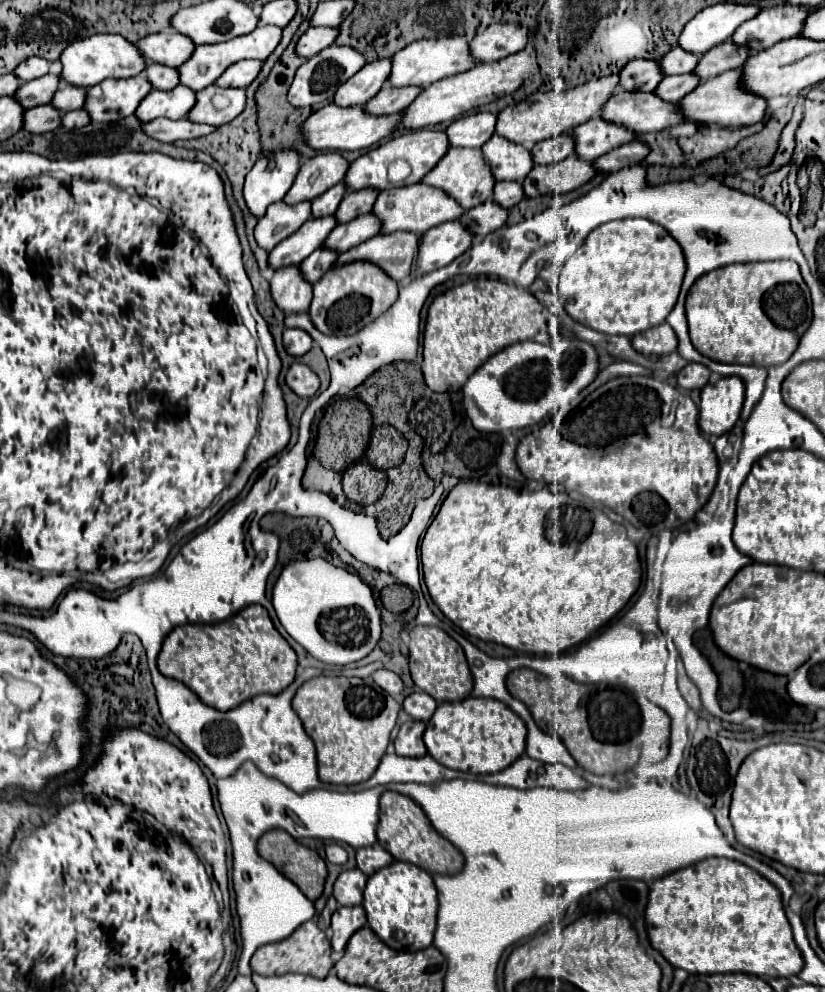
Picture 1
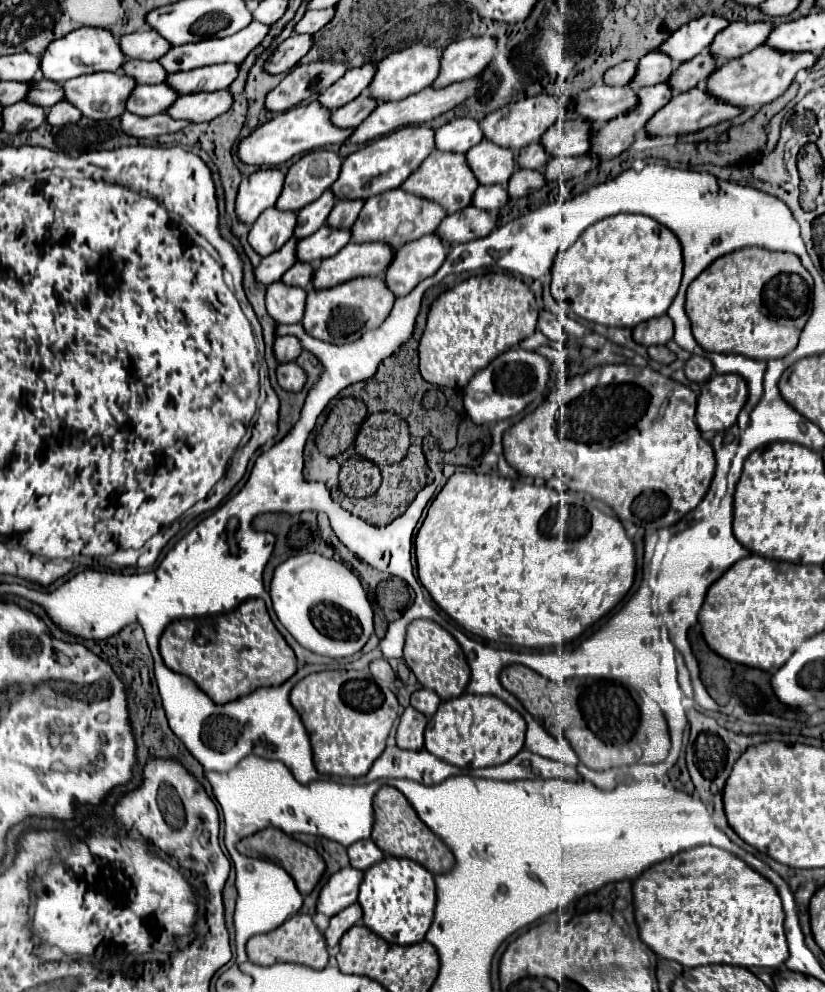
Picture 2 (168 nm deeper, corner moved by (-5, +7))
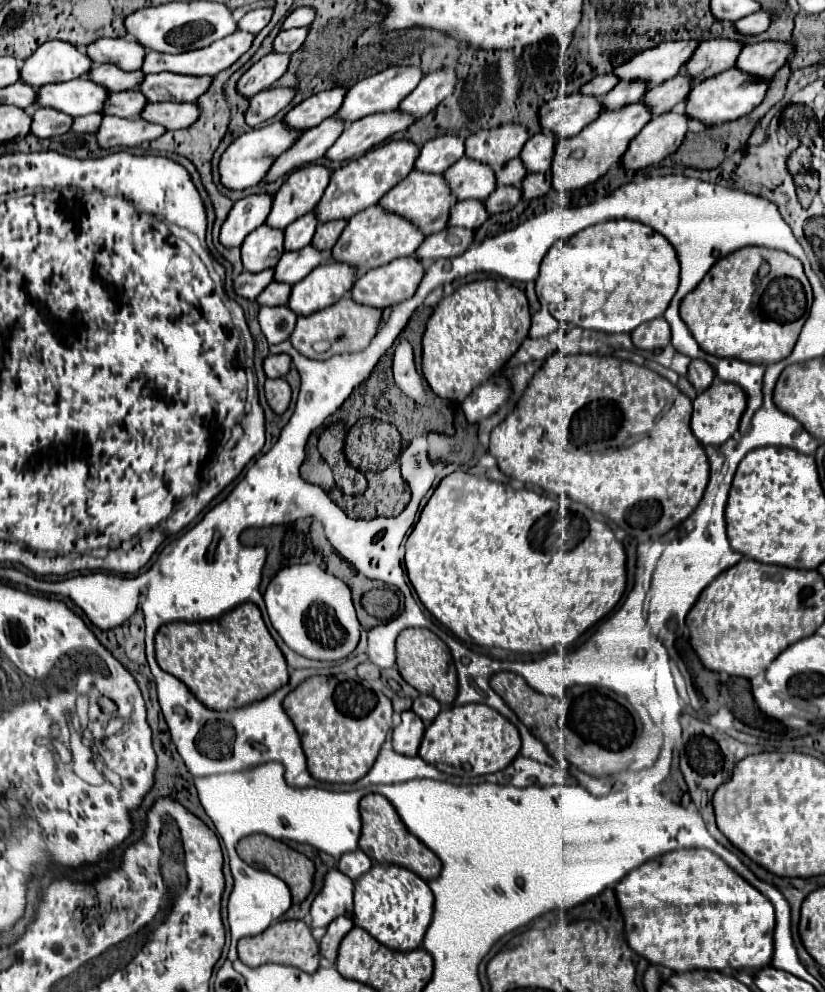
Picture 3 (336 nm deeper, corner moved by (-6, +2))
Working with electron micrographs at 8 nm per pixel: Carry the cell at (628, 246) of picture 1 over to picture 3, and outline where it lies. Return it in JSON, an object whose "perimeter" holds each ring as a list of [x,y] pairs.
{"perimeter":[[[614,219],[592,225],[572,239],[554,243],[542,261],[535,291],[539,301],[547,304],[552,315],[564,325],[578,325],[604,333],[630,333],[638,325],[664,315],[678,289],[678,281],[680,263],[672,243],[664,235],[638,221]]]}

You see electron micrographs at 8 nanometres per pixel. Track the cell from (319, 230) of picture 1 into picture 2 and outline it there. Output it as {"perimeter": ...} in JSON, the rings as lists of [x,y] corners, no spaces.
{"perimeter":[[[291,238],[277,254],[261,258],[261,264],[253,272],[255,280],[265,284],[265,286],[277,282],[281,278],[281,274],[285,274],[285,270],[289,270],[289,266],[293,266],[297,262],[297,258],[295,258],[295,244],[297,244],[297,240]]]}

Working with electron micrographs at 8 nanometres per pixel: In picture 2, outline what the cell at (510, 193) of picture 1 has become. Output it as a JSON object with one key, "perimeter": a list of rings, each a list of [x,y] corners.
{"perimeter":[[[479,186],[473,194],[473,206],[487,212],[497,212],[503,208],[509,200],[509,194],[505,194],[505,186]]]}

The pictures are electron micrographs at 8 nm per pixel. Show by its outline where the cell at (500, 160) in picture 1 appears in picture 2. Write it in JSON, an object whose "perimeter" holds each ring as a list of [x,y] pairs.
{"perimeter":[[[481,140],[465,154],[465,160],[481,186],[491,186],[491,184],[505,186],[509,176],[517,170],[517,162],[513,162],[513,154],[515,152],[511,150],[493,146],[493,142]]]}

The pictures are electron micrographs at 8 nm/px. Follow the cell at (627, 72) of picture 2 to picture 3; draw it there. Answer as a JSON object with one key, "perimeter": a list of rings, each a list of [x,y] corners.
{"perimeter":[[[606,73],[606,75],[598,75],[594,77],[590,83],[586,83],[580,93],[586,93],[586,95],[594,95],[594,97],[604,97],[608,91],[614,89],[614,85],[618,83],[620,79],[614,75],[614,73]]]}

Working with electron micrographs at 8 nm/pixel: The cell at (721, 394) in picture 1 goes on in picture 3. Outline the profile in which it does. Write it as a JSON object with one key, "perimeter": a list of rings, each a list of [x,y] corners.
{"perimeter":[[[720,383],[694,399],[692,433],[702,445],[722,445],[738,431],[746,393],[734,383]]]}

